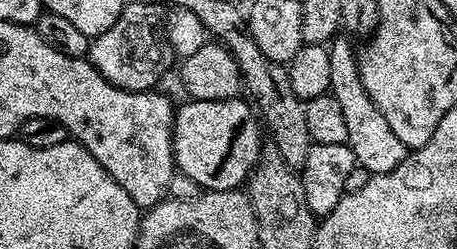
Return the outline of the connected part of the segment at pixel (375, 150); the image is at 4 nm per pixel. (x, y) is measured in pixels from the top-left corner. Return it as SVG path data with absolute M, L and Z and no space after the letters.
M338 35L329 42L327 48L331 55L331 83L329 93L339 103L343 110L343 119L347 122L349 132L348 147L355 155L357 164L362 165L371 175L389 173L407 156L407 150L403 142L391 131L387 119L375 103L365 94L363 79L359 75L359 63L357 62L358 50L353 49L354 42L348 36Z

